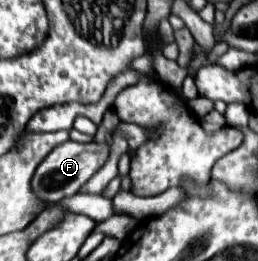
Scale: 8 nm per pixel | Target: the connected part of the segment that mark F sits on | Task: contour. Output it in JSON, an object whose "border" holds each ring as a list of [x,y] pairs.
{"border":[[[64,142],[56,146],[36,168],[32,176],[32,192],[38,196],[42,202],[58,202],[66,196],[74,196],[88,180],[90,176],[100,170],[108,158],[108,144],[78,144],[78,142]]]}

